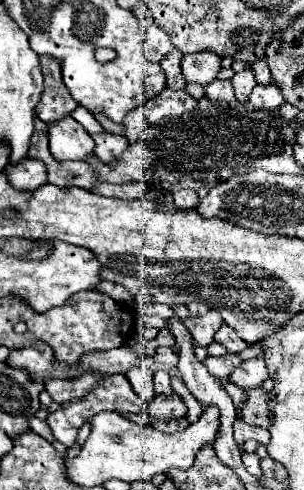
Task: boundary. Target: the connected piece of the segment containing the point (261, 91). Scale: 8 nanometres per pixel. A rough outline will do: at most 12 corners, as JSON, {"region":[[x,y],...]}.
{"region":[[256,84],[250,104],[276,110],[286,100],[276,84]]}

